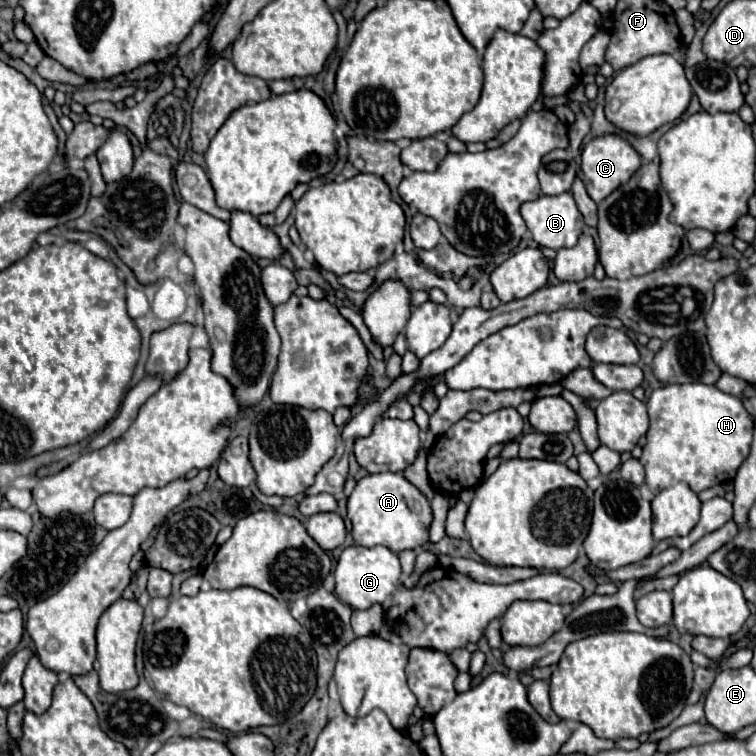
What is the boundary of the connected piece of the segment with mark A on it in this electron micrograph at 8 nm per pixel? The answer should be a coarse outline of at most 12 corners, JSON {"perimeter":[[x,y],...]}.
{"perimeter":[[400,472],[348,496],[356,544],[422,548],[430,502]]}

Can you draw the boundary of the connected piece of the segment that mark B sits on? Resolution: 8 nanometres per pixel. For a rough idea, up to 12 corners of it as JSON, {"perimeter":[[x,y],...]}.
{"perimeter":[[570,192],[524,202],[538,246],[572,248],[584,218]]}

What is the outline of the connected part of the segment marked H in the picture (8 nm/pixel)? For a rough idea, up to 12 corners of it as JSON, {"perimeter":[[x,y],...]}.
{"perimeter":[[702,382],[650,394],[640,462],[658,494],[684,478],[696,442],[728,454],[734,480],[754,420],[738,396]]}

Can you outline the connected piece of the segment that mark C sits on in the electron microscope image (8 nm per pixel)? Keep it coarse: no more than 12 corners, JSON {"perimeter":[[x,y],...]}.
{"perimeter":[[620,136],[582,148],[582,182],[594,202],[628,182],[640,154]]}

